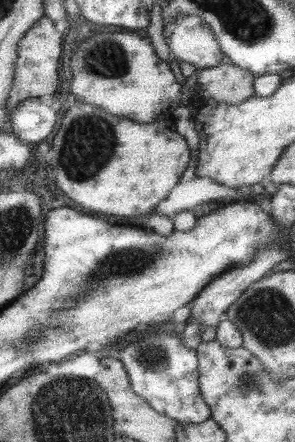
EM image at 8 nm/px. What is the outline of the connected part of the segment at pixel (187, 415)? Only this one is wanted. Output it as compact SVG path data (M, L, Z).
M158 330L121 350L134 390L158 412L182 424L202 424L212 419L212 409L200 390L199 352L184 345L179 334Z

